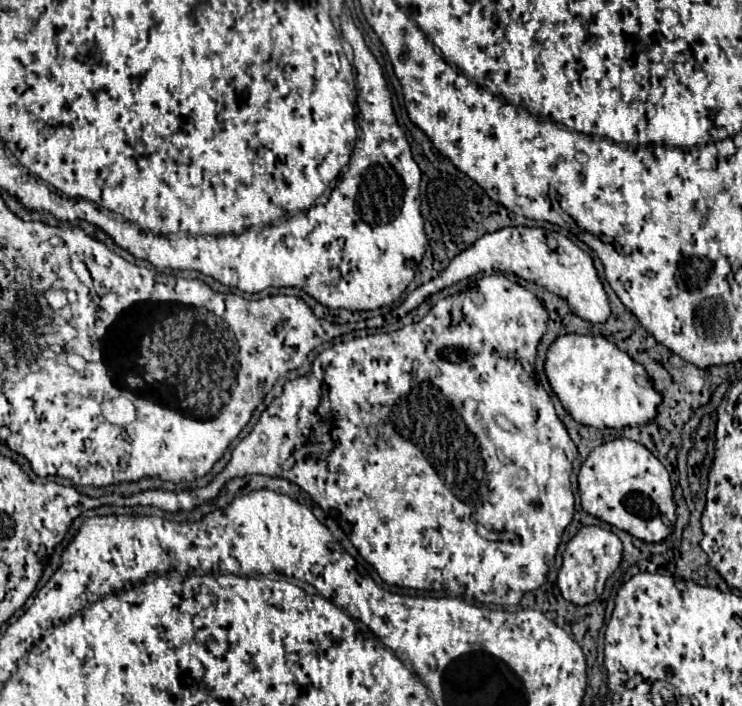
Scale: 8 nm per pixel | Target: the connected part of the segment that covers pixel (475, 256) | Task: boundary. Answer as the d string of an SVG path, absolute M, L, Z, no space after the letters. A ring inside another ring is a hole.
M518 225L518 227L504 227L500 231L482 235L476 243L472 243L472 247L468 247L460 255L456 255L448 263L448 267L438 273L438 277L416 287L402 301L402 305L396 307L396 319L404 317L412 309L416 309L428 295L432 295L444 287L450 287L452 283L456 283L464 277L470 277L478 271L504 271L504 273L510 271L526 281L536 281L542 287L546 287L548 291L564 297L578 317L582 317L590 323L604 323L610 315L610 307L608 307L608 297L606 297L602 281L596 273L592 257L586 251L582 251L576 243L572 243L568 237L564 237L560 233L552 233L552 237L556 239L554 249L548 247L548 231L542 227Z

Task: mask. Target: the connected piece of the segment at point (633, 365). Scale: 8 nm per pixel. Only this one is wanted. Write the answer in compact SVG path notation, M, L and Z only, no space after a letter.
M562 335L548 349L544 367L564 409L582 425L598 429L640 427L658 415L662 393L654 389L646 369L602 335Z

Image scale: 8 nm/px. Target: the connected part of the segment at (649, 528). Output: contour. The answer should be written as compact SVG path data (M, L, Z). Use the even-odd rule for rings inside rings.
M614 439L596 447L578 473L582 507L640 541L666 541L676 525L676 503L666 467L640 443L632 439Z

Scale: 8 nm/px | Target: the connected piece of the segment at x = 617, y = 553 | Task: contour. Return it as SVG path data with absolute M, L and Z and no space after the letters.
M582 527L566 545L564 563L558 573L558 589L562 597L574 605L588 605L596 601L606 585L606 579L618 569L622 561L622 541L608 529Z

